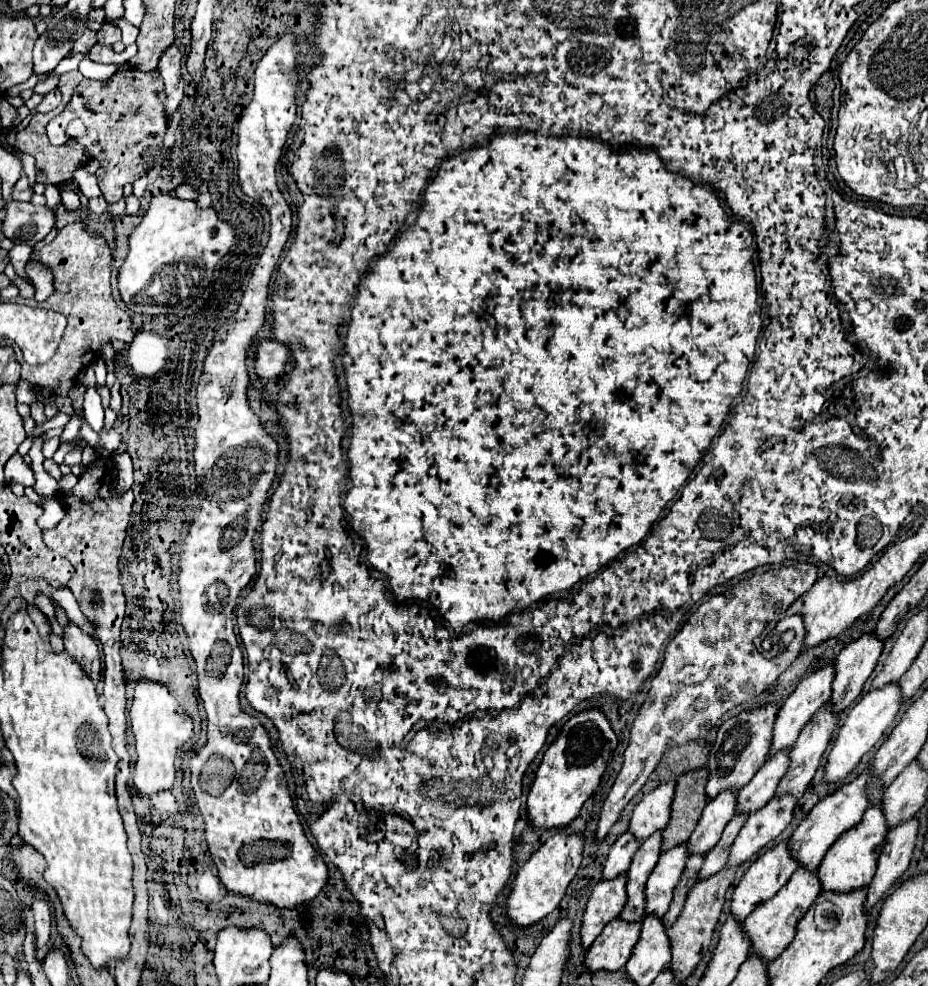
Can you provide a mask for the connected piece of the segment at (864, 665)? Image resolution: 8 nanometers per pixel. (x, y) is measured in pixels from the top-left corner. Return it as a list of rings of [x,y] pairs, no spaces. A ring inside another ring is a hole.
[[[876,631],[844,645],[836,657],[836,679],[832,683],[832,703],[836,711],[846,709],[862,693],[864,681],[872,675],[882,649],[884,641]]]

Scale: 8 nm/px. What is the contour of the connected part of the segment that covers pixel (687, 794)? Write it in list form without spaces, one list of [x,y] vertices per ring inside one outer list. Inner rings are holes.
[[[708,767],[694,769],[678,777],[672,803],[672,819],[664,829],[662,851],[688,841],[688,835],[692,835],[692,831],[696,829],[696,823],[700,821],[700,815],[708,803],[704,783],[708,783]]]

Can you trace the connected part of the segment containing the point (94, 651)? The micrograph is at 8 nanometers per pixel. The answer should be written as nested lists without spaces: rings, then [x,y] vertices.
[[[70,623],[64,629],[64,645],[70,649],[70,655],[76,657],[76,663],[88,671],[88,677],[98,683],[102,673],[102,661],[100,661],[100,647],[94,637],[86,635],[78,625]]]

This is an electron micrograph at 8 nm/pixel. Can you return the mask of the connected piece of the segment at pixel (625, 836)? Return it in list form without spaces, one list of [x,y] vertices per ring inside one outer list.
[[[630,831],[622,833],[606,857],[604,879],[612,879],[624,873],[628,869],[628,863],[632,863],[632,855],[638,851],[638,847],[640,847],[640,841]]]

